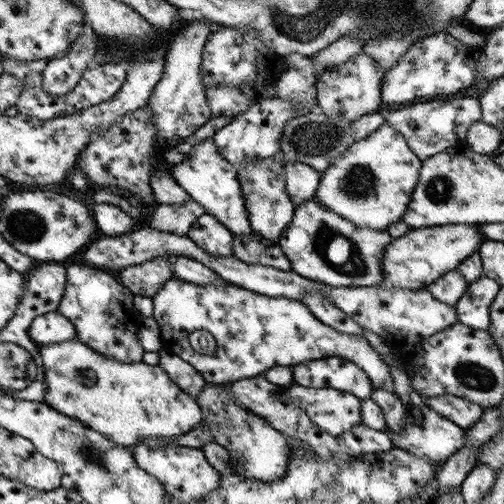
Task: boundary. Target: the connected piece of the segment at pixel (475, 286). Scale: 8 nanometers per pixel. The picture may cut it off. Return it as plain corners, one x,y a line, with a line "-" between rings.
482,274
469,281
454,304
458,322
472,329
487,330
490,317
488,308
499,287
494,280

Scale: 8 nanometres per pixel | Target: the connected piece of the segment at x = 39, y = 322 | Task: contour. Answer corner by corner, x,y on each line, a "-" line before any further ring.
56,310
33,318
27,332
31,340
41,345
76,340
73,325

